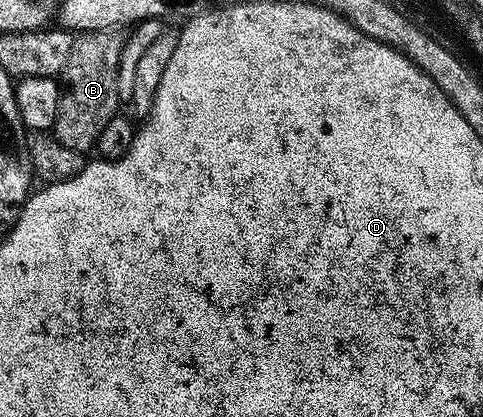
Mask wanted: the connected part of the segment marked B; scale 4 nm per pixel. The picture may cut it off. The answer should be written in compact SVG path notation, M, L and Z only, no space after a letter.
M114 30L77 33L72 42L72 50L68 54L68 62L60 74L60 80L64 87L58 98L58 113L52 134L60 142L64 142L64 146L72 146L72 150L83 154L89 153L89 148L91 151L97 145L100 130L104 130L104 126L108 126L110 119L119 111L118 67L120 66L120 54L124 40L121 35L118 37L118 34Z

